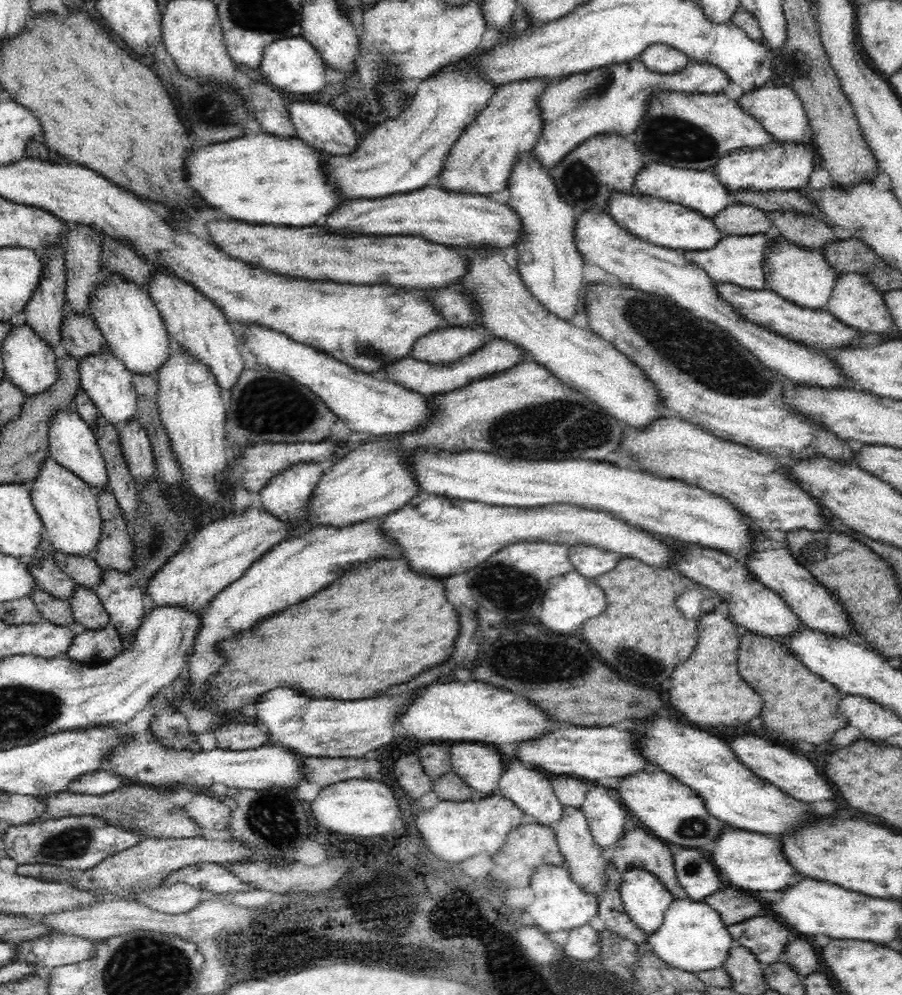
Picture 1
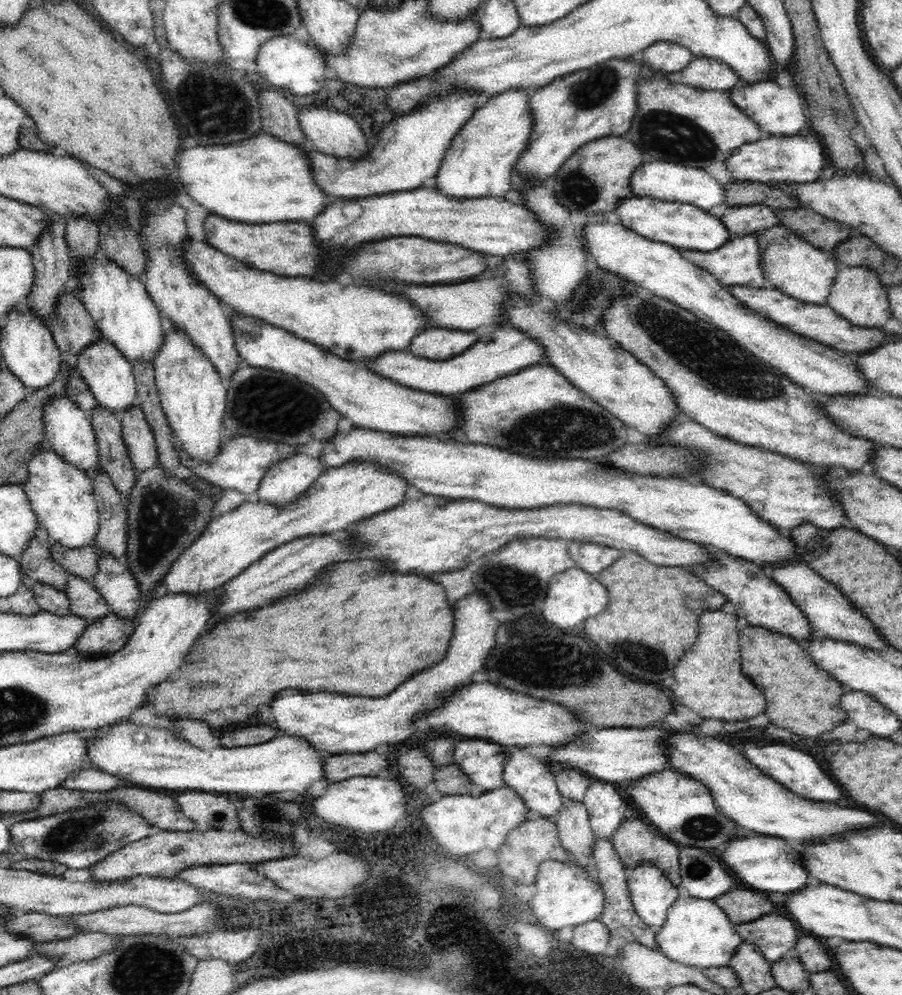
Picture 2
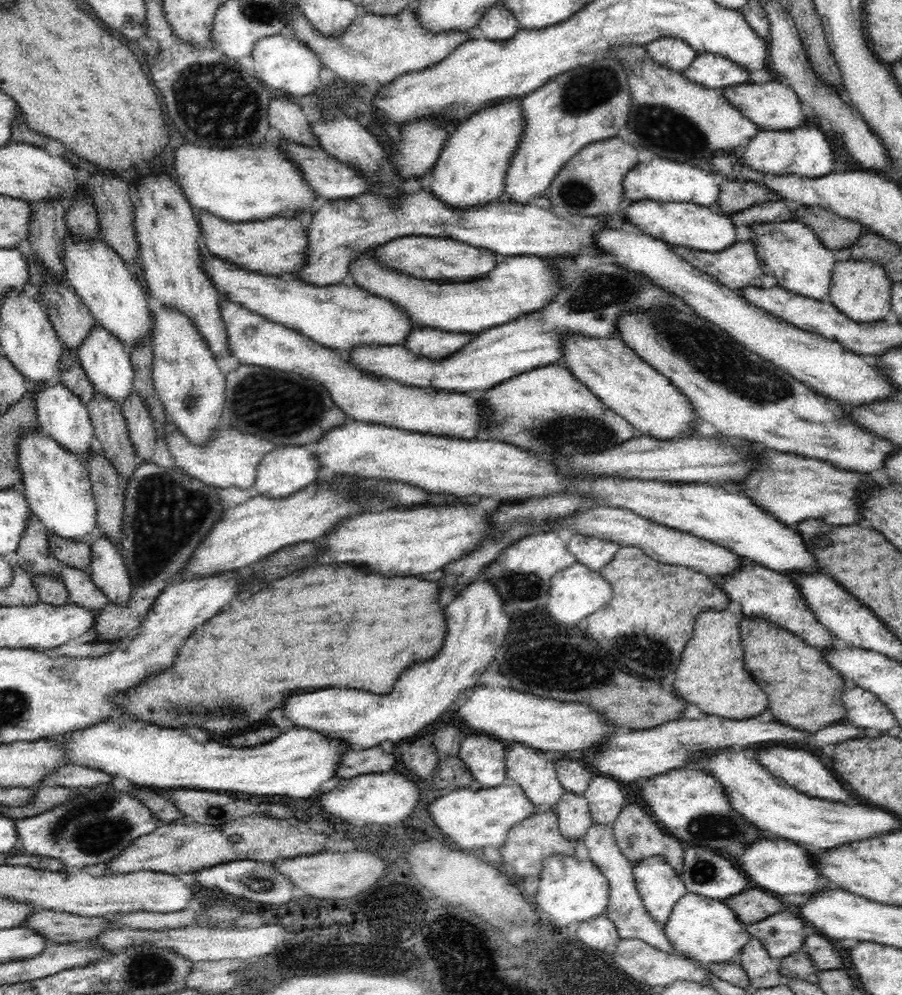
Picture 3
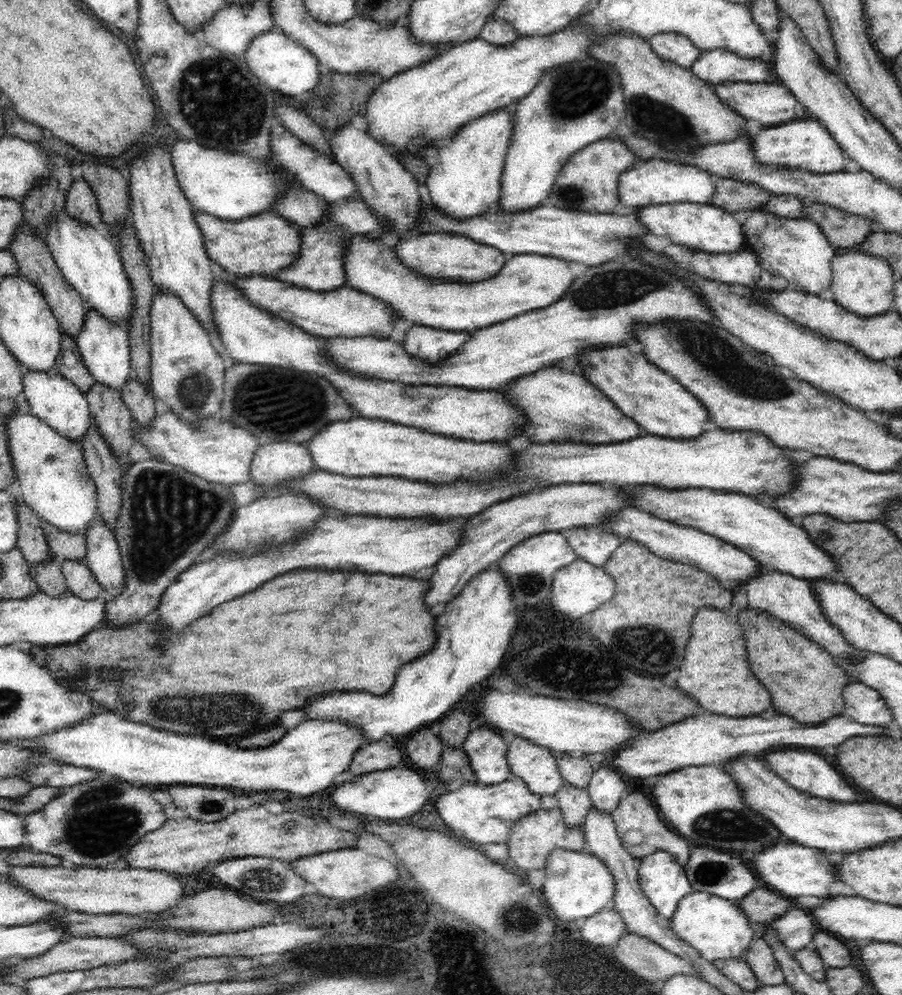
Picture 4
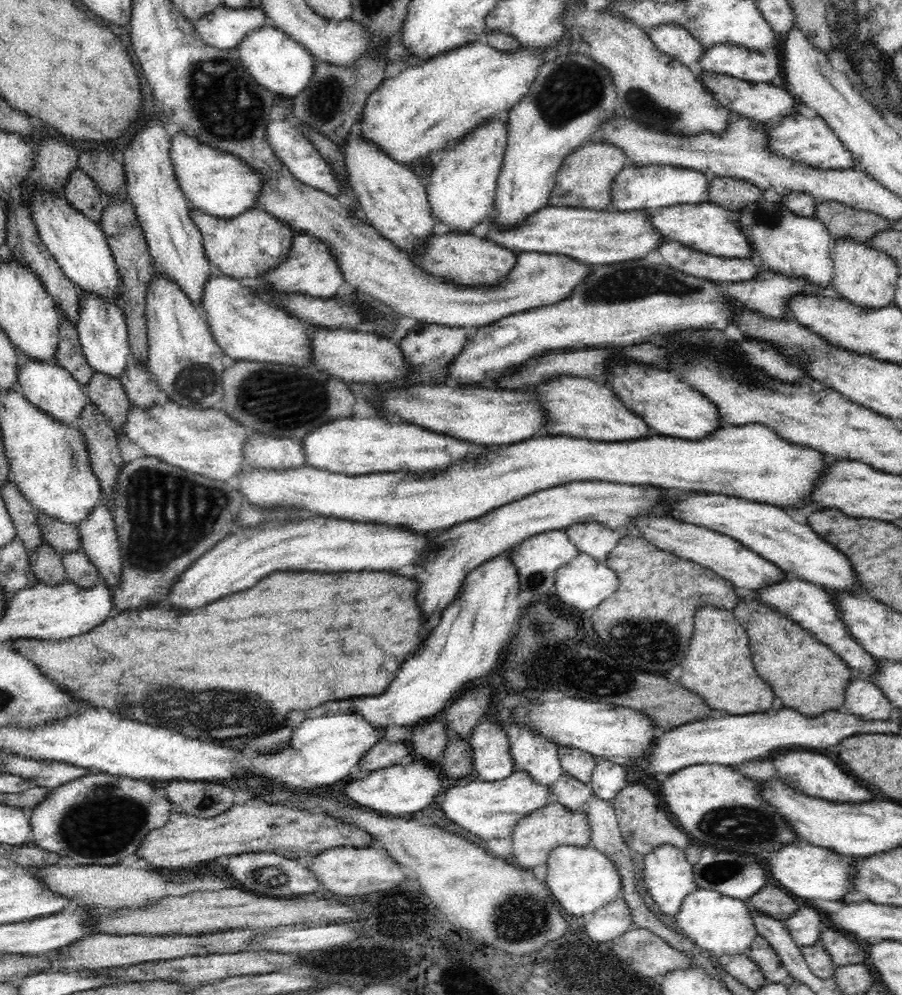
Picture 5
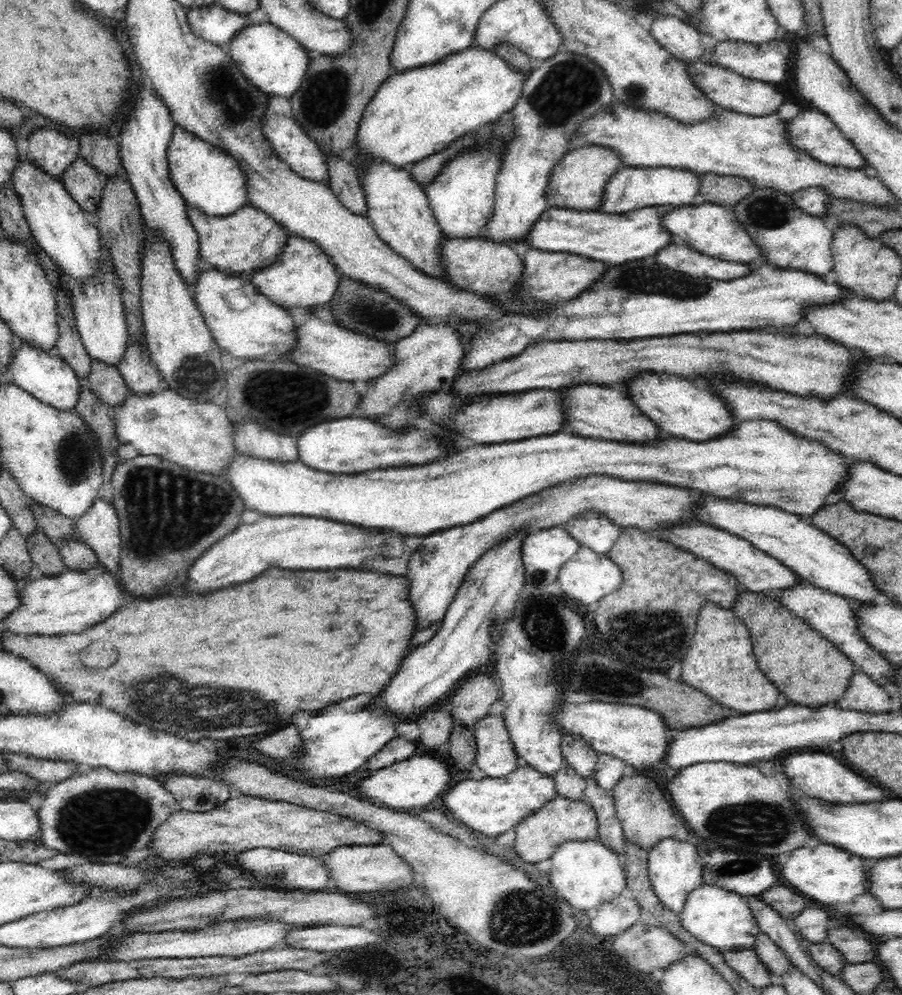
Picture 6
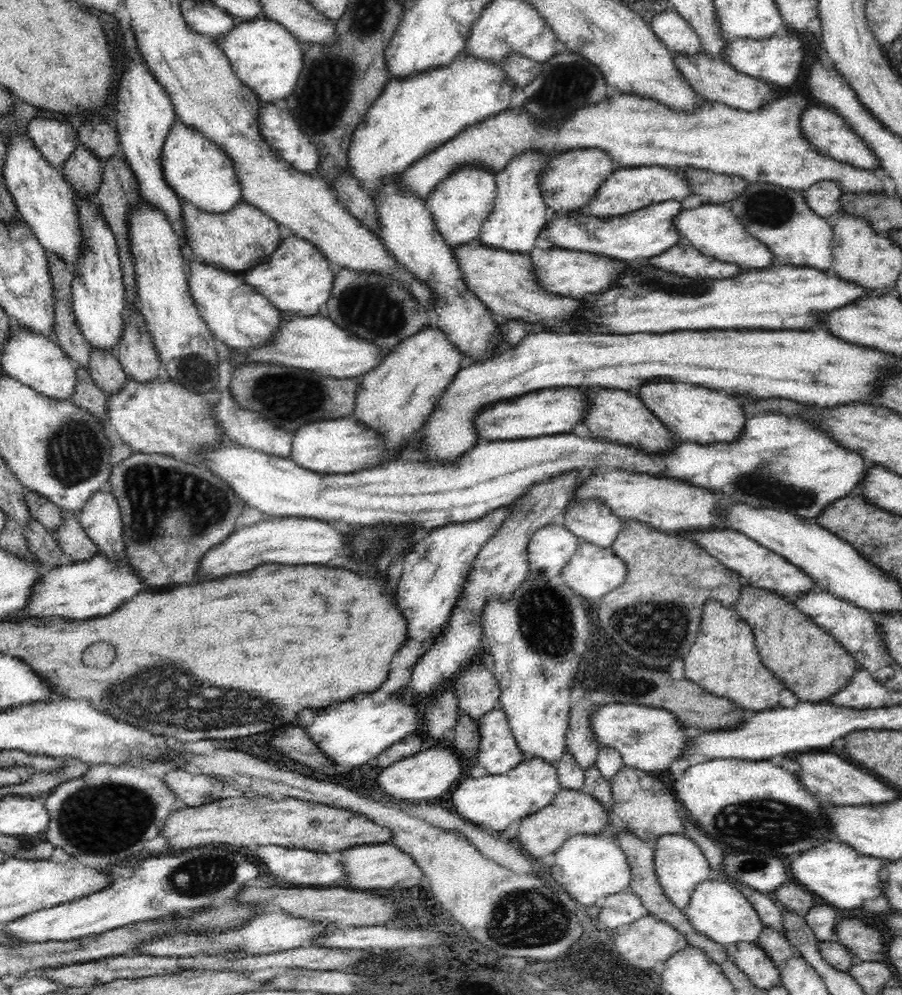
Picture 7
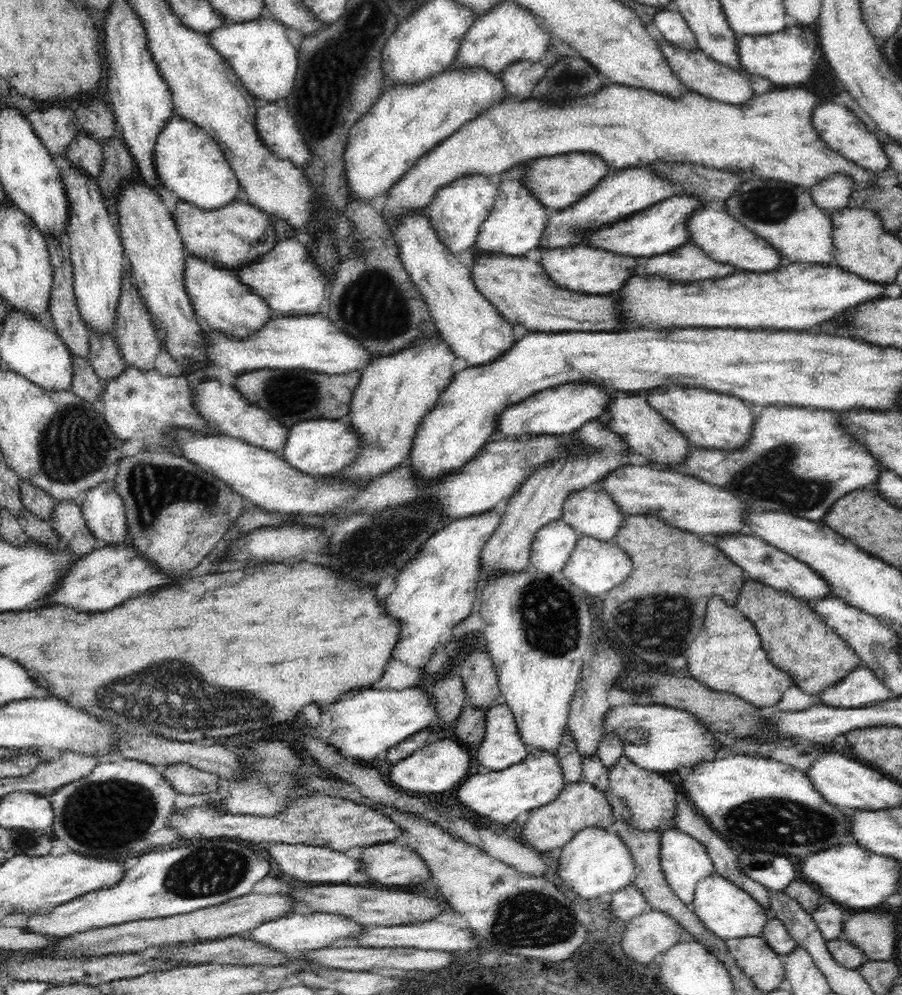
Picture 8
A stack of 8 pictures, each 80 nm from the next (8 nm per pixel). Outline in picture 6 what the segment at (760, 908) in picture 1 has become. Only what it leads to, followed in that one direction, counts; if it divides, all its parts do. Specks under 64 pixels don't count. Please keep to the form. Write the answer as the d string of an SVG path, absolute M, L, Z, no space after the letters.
M786 884L772 885L757 897L769 904L770 908L779 912L782 918L789 920L798 916L805 908L818 905L813 899L800 894Z

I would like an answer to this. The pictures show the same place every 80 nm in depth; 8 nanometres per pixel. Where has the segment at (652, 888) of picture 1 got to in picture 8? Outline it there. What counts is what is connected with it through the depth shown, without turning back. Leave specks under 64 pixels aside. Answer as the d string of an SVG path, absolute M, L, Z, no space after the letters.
M675 827L661 832L660 860L666 882L669 882L673 893L684 904L690 904L693 901L696 885L715 872L712 859L708 856L704 846L700 845L700 842L692 838L690 834L684 834L684 831Z

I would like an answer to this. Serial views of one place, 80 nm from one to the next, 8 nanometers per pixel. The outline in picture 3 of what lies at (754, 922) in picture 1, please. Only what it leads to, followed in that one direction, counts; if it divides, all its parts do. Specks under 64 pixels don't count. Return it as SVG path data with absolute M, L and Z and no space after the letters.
M796 910L768 916L760 922L746 925L751 938L758 939L772 958L783 959L800 951L806 935L815 932Z

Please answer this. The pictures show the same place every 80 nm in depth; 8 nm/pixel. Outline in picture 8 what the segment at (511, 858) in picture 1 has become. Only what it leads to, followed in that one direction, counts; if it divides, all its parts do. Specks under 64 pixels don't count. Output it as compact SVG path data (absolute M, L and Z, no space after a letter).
M580 780L565 784L552 802L529 811L528 819L522 827L522 836L536 852L549 853L555 848L564 847L584 827L608 828L613 822L613 808L608 804L607 793L598 790L590 782Z

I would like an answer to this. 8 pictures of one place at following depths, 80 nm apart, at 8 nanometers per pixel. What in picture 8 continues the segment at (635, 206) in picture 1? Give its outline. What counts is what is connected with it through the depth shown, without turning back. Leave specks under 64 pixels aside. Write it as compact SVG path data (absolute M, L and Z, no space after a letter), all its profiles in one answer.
M725 205L717 210L714 208L700 207L693 215L691 221L688 222L688 231L692 234L690 244L696 245L715 261L724 263L725 265L732 265L738 272L748 271L749 273L770 273L771 270L783 264L779 251L772 248L763 238L758 237L743 225L740 225L740 222L737 222L730 213L726 211Z

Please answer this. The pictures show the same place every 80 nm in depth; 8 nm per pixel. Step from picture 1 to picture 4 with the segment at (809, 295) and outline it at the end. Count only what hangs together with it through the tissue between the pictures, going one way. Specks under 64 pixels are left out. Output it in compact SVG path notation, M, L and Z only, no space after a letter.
M762 205L750 210L750 216L742 231L748 248L756 255L761 268L773 276L786 278L795 290L819 295L829 288L832 282L832 259L836 256L836 247L832 246L819 224L810 219L782 218L771 211L763 210Z

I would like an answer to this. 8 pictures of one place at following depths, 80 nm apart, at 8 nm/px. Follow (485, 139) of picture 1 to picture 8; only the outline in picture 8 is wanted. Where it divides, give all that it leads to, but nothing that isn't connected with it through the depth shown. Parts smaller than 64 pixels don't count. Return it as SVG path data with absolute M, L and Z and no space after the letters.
M468 175L440 187L432 202L427 204L423 212L440 242L444 243L445 248L452 254L472 250L479 236L480 226L494 208L498 187L492 183L489 176Z

